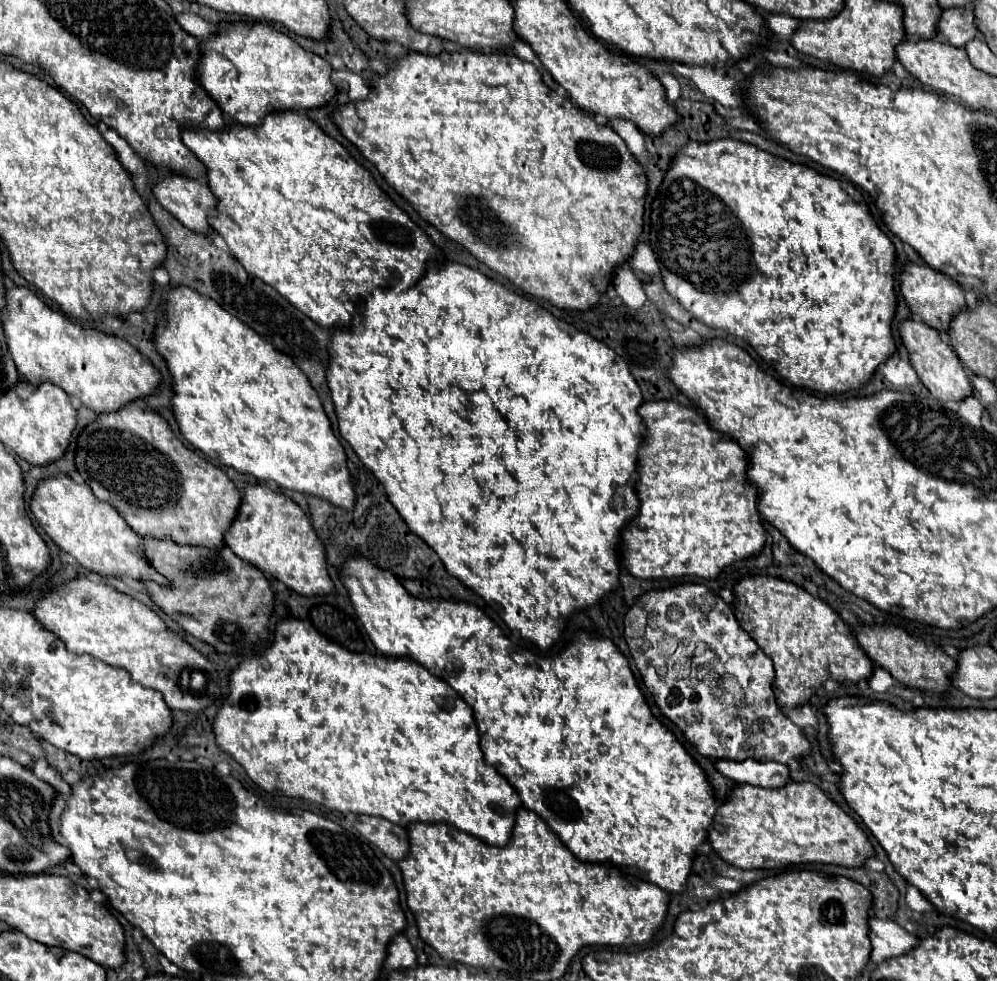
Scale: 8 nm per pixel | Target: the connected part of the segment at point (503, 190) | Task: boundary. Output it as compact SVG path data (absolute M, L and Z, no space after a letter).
M464 51L442 53L438 57L410 53L406 59L398 59L394 67L390 67L390 73L380 77L378 83L372 83L370 87L372 93L368 95L368 99L346 103L334 113L334 121L338 123L342 135L350 139L362 151L362 155L378 167L386 181L400 195L404 195L404 199L420 213L424 221L436 225L436 229L446 237L462 243L480 263L508 277L516 287L532 297L572 311L586 311L600 303L600 297L608 293L616 269L632 259L632 253L640 241L638 237L644 229L644 201L648 193L648 179L642 165L636 161L624 139L612 127L598 125L592 115L586 115L568 97L556 95L556 91L544 85L540 71L532 63L522 61L512 53L486 55L480 51Z

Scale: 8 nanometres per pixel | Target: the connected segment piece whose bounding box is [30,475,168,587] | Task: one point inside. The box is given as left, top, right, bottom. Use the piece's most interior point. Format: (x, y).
(92, 531)

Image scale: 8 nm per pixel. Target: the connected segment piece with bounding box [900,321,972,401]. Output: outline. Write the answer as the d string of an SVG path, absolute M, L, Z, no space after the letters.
M906 321L900 325L900 335L902 335L902 341L904 341L908 353L910 353L912 367L916 369L920 381L926 385L926 389L930 391L930 395L934 399L962 401L966 397L972 397L972 383L970 383L966 369L962 367L954 349L942 339L942 335L936 329L924 325L924 323Z

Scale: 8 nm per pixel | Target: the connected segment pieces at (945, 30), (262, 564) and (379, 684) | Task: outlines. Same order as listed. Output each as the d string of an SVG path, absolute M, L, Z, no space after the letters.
M952 7L944 9L938 23L940 39L948 39L954 47L964 47L968 41L980 37L980 29L976 25L976 15L972 7Z
M268 485L246 487L242 509L226 533L226 545L240 559L256 565L300 595L312 597L334 593L334 583L328 575L324 543L312 529L310 519L300 505L282 493L274 493Z
M284 619L276 627L274 643L262 653L252 659L246 659L240 663L234 673L230 675L230 697L220 707L216 721L214 721L214 735L216 743L222 751L232 755L248 773L248 777L262 787L268 793L274 795L286 795L286 797L300 797L314 803L320 803L328 809L336 809L340 813L356 813L356 815L376 815L384 817L396 825L408 827L412 823L448 823L472 837L478 837L480 841L504 847L508 845L516 813L522 807L522 801L512 785L500 773L484 761L484 753L480 751L480 733L478 725L472 713L472 707L440 677L434 677L428 673L422 665L418 665L412 659L390 659L380 653L368 655L368 653L352 653L344 649L342 645L326 639L320 635L310 621L300 619Z

